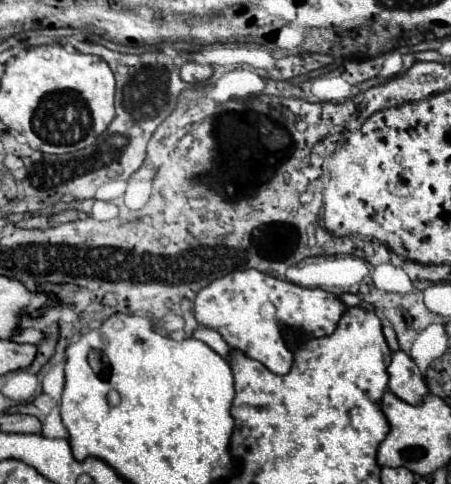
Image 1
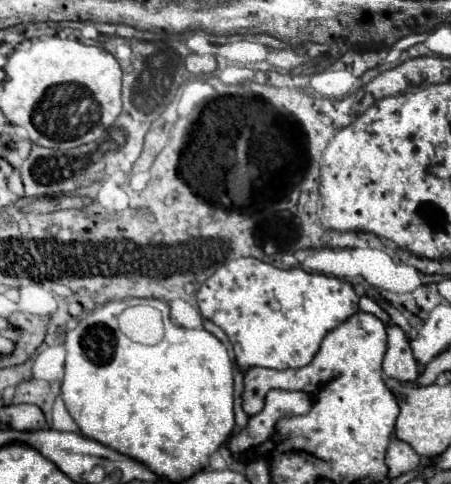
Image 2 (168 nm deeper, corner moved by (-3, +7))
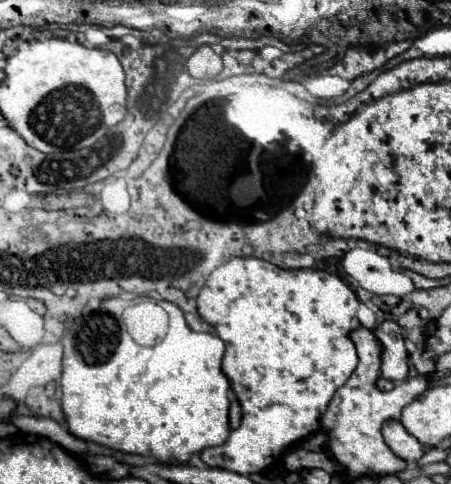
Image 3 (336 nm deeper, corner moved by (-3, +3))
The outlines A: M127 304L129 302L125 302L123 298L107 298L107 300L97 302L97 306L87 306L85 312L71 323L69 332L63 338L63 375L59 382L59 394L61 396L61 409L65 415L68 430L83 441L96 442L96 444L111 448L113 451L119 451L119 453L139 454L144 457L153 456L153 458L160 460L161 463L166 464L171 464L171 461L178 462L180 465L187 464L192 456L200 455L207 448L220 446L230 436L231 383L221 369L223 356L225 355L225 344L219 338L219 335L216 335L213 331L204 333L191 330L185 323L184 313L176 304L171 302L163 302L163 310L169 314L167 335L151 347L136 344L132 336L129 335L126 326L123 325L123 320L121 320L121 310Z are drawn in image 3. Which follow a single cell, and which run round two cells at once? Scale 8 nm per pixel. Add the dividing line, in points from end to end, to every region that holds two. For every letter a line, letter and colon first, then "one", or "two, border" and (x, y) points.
A: one

